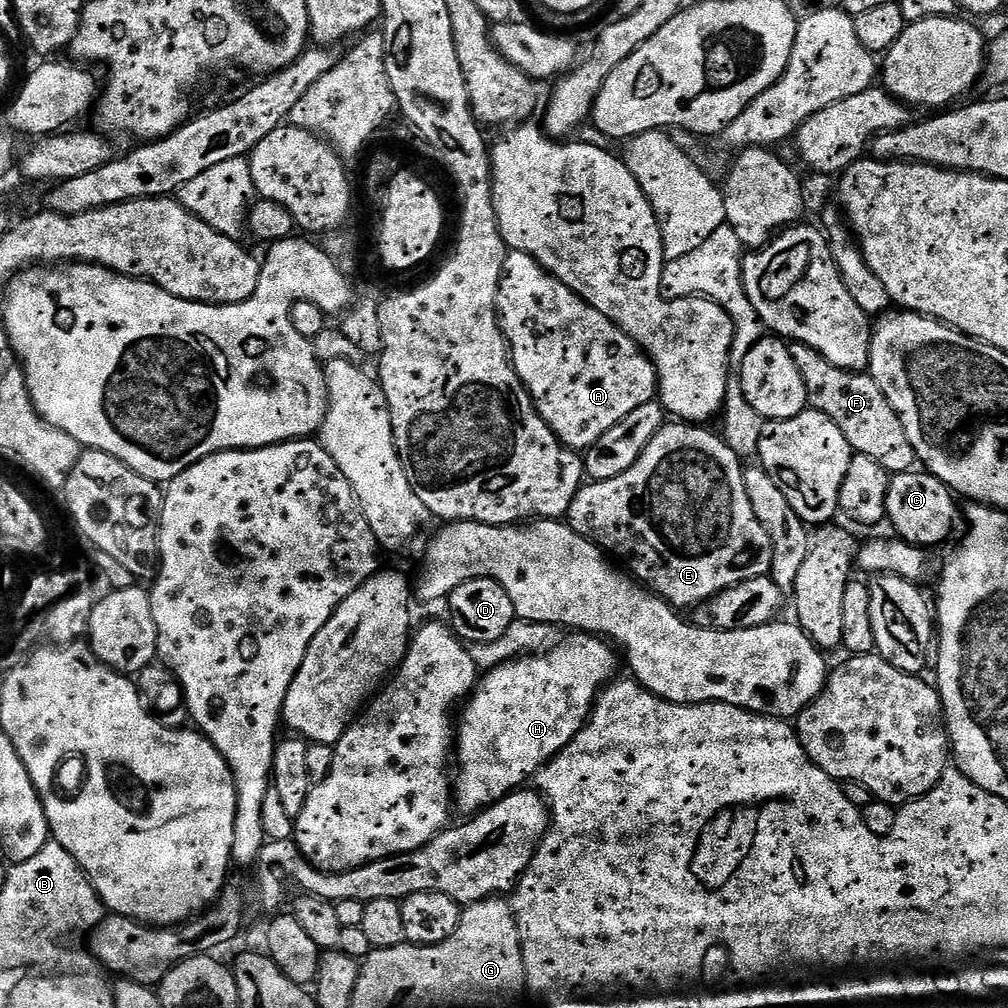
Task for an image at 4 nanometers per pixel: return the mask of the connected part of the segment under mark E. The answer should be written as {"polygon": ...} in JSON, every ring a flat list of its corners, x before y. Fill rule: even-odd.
{"polygon":[[687,422,665,423,664,427,658,430,658,434,654,434,654,438,650,438,646,450,642,450,638,462,634,462,634,466,630,466,630,470,626,470,626,474,618,474,618,478,609,480,594,480,585,483,581,487,580,493,572,499,572,505,568,508,566,517,567,523,579,536,591,540,597,548,605,553,611,554,613,557,616,555,617,561,625,560,628,563,627,571,635,579,639,580,645,588,655,592,660,599,668,601,677,610,684,610,683,608,691,610,712,596,719,595,727,588,733,588,736,584,746,582,750,578,767,576,772,570,774,550,770,542,770,534,766,534,766,530,762,530,762,522,758,522,758,514,754,514,754,506,750,506,750,498,746,495,745,465,742,463,741,457,736,456,734,450,730,450,730,446,723,438,717,433,715,436,714,433,707,432,708,430,707,427]]}

